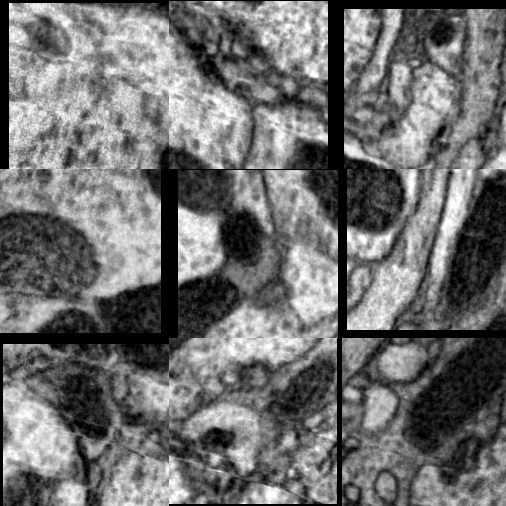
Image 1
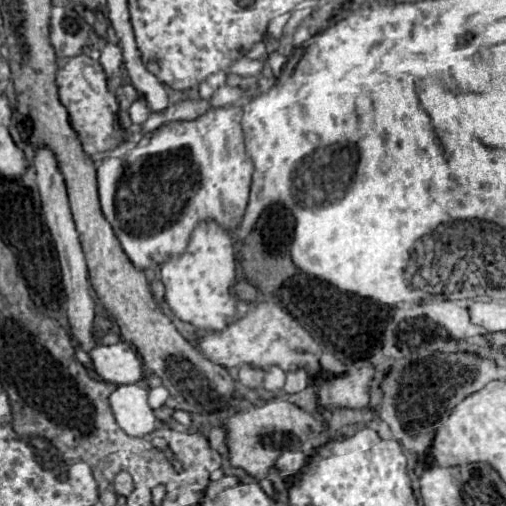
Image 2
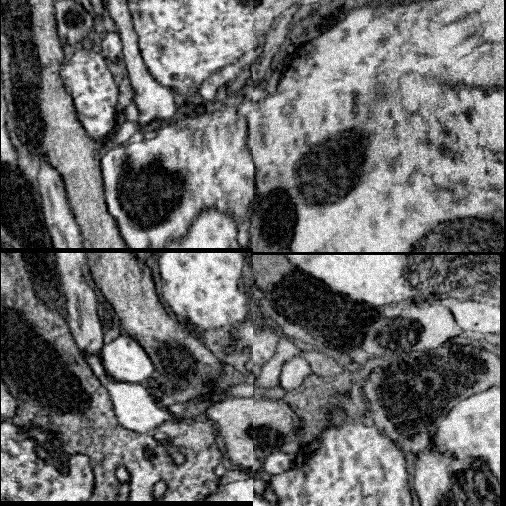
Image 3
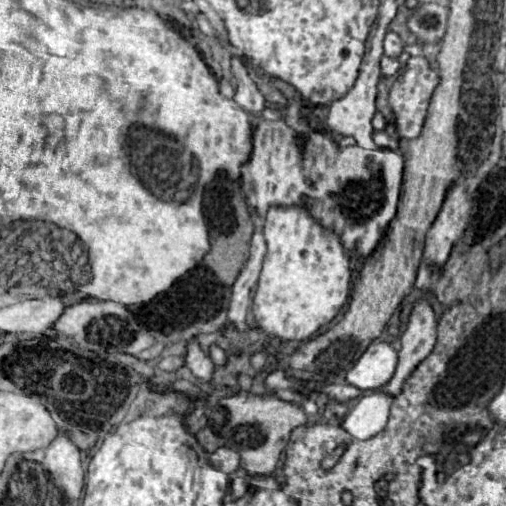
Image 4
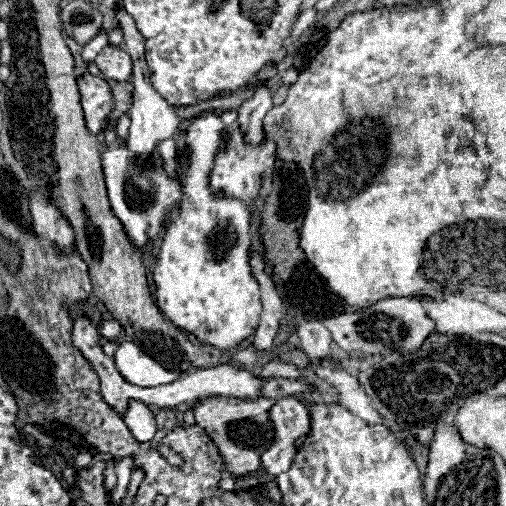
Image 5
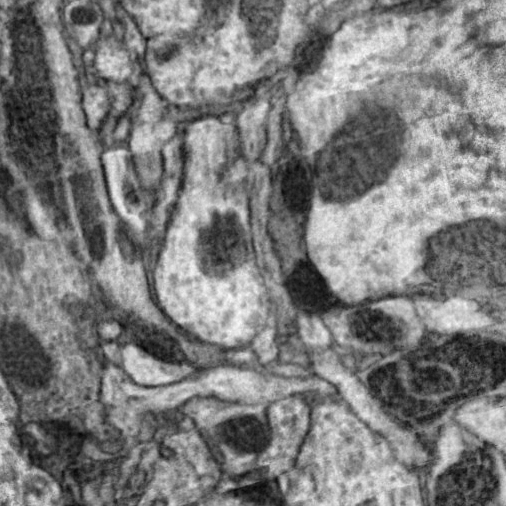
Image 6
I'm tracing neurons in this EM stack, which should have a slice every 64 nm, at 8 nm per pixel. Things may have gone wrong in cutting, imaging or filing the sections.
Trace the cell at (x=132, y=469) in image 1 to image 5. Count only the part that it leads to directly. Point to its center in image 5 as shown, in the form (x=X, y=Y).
(x=354, y=486)

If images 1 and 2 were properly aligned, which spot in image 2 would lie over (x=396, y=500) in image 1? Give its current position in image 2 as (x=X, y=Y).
(x=113, y=500)

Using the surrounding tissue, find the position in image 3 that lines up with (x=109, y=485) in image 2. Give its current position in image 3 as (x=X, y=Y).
(x=110, y=479)

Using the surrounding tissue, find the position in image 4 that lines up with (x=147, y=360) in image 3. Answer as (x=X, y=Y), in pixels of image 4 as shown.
(x=359, y=366)

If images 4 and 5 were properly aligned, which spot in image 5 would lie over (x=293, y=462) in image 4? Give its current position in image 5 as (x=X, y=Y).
(x=212, y=462)

